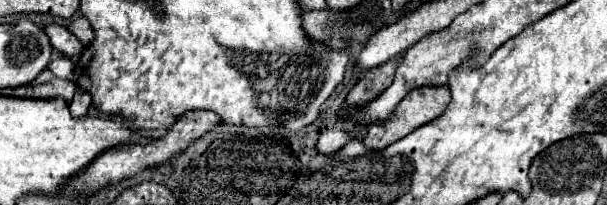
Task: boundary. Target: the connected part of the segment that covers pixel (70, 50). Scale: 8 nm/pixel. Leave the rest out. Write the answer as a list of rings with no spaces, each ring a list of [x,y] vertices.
[[[50,24],[50,26],[46,28],[46,34],[48,34],[52,46],[54,46],[58,52],[62,52],[66,58],[78,62],[82,50],[84,50],[84,44],[82,44],[68,28],[58,26],[58,24]]]

